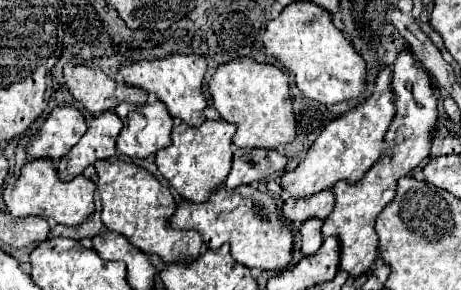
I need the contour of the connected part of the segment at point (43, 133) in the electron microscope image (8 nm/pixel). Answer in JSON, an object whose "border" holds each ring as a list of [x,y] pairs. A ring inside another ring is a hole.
{"border":[[[62,104],[56,106],[44,120],[42,128],[34,136],[30,136],[26,150],[30,158],[58,160],[82,138],[84,132],[86,132],[84,112],[74,106]]]}

